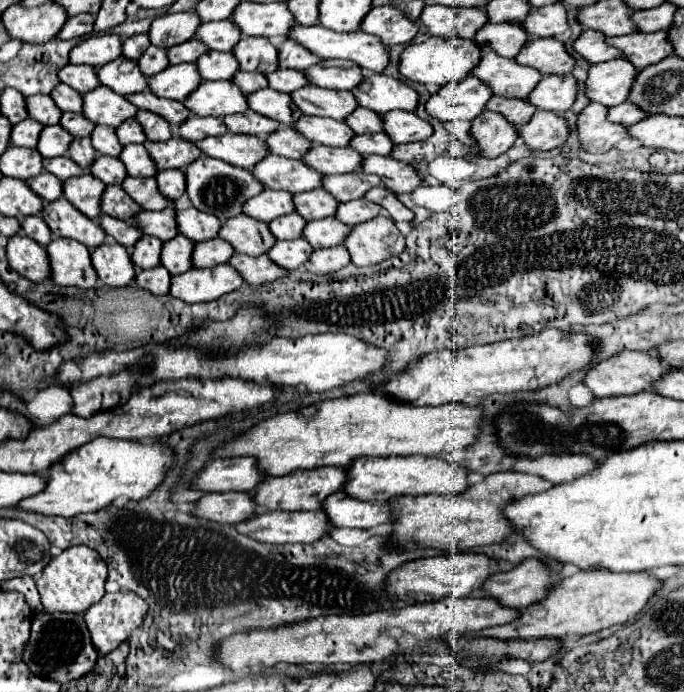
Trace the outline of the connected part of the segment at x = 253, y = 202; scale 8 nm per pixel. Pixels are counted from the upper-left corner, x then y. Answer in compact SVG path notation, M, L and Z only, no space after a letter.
M264 189L262 193L258 193L256 197L252 197L244 203L242 213L252 219L268 223L280 215L292 213L292 195L288 195L284 191Z

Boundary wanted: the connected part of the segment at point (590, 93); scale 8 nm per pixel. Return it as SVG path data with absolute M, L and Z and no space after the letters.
M610 59L604 63L590 65L586 79L586 97L604 107L620 105L628 97L636 67L624 59Z

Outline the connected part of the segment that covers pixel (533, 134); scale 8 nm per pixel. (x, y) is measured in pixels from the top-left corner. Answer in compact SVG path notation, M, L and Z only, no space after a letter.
M536 111L532 119L520 127L520 137L532 151L548 151L562 147L568 137L568 125L564 117L550 111Z

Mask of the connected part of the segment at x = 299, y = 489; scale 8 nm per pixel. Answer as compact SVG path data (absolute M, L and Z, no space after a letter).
M324 467L316 469L316 473L290 473L284 477L268 477L260 489L256 489L256 501L264 511L318 511L322 501L332 493L344 489L348 481L348 473L344 467Z

